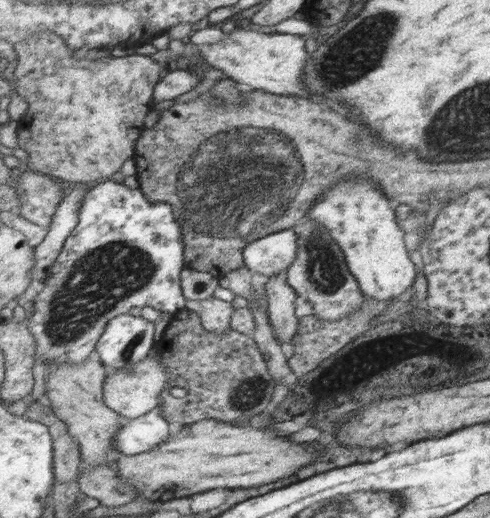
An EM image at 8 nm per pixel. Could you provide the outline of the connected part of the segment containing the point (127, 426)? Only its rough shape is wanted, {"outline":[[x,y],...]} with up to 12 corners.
{"outline":[[159,407],[125,420],[120,455],[150,452],[169,439]]}

